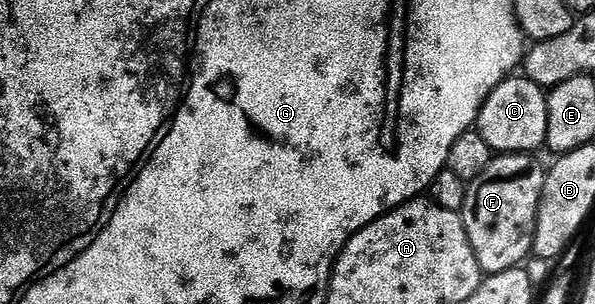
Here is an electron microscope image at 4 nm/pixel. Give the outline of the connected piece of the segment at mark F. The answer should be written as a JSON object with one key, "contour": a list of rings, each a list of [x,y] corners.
{"contour":[[[524,152],[498,154],[491,159],[478,177],[470,180],[466,186],[460,215],[470,247],[484,274],[496,275],[508,271],[509,268],[519,267],[521,261],[532,252],[537,207],[546,174],[546,170],[543,167],[541,169],[532,159],[534,158],[530,154]]]}

